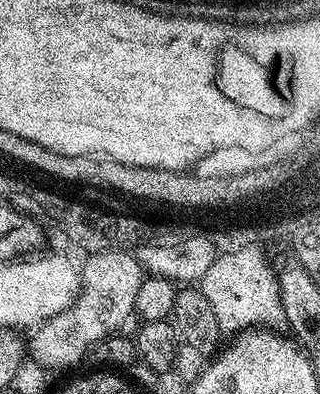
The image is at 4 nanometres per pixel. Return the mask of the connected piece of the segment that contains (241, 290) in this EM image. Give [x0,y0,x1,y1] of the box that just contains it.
[198,249,284,330]

